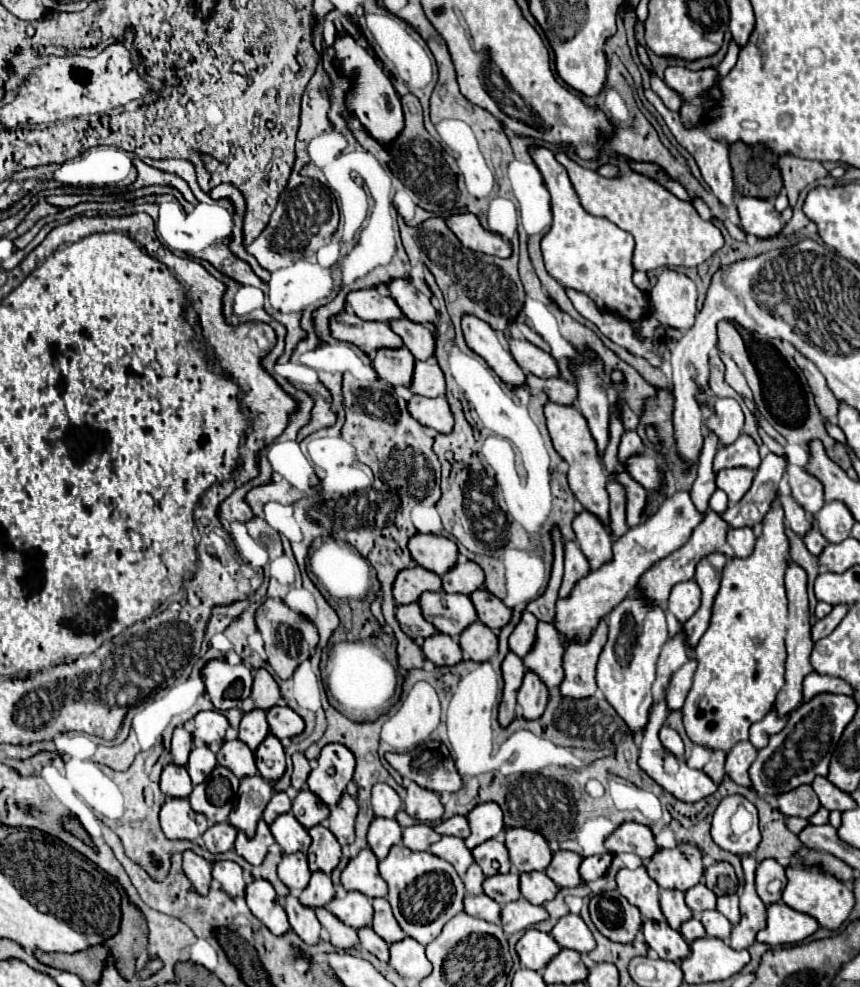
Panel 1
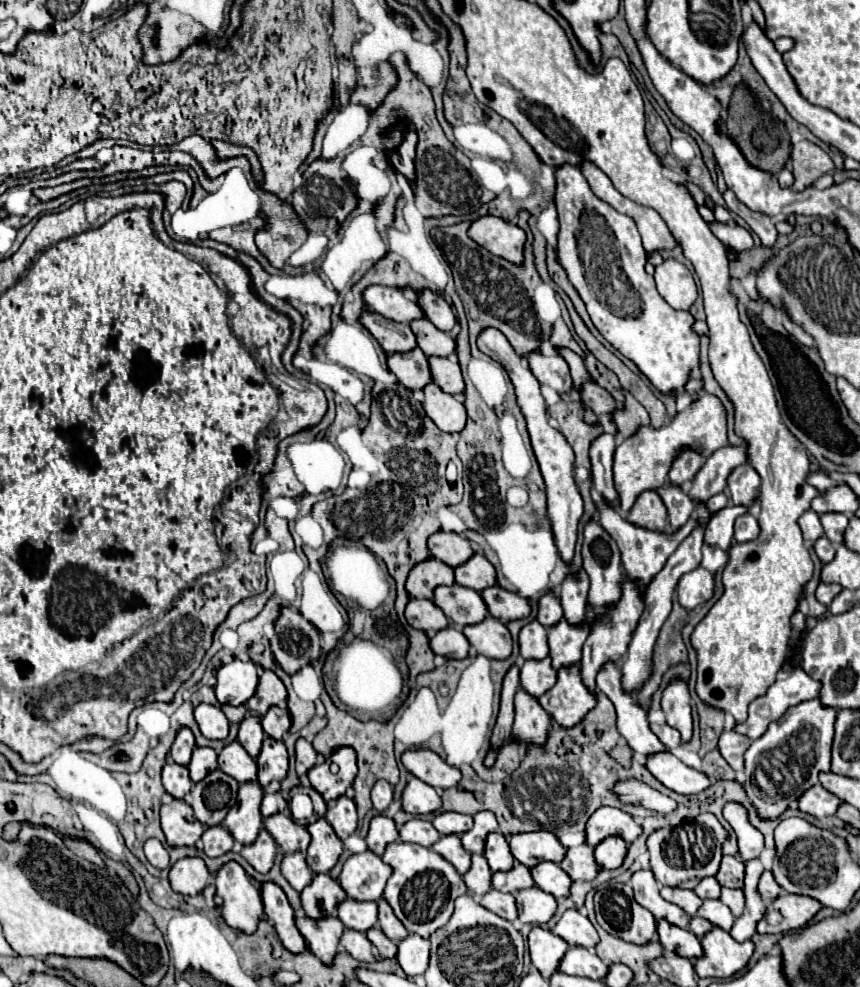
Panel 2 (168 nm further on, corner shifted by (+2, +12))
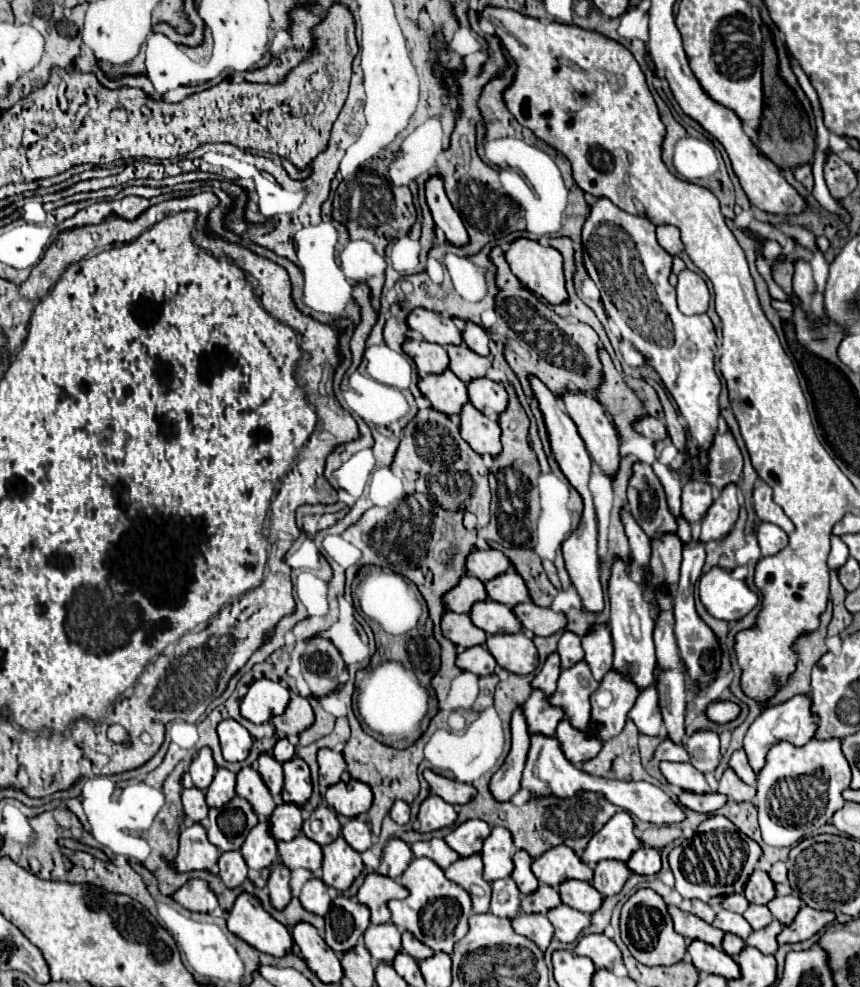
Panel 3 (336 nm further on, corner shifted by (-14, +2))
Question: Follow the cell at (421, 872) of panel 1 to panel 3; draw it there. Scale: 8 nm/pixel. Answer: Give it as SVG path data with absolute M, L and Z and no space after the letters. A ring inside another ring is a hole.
M414 858L404 874L398 878L402 886L408 886L410 896L404 900L390 902L392 922L402 930L412 932L420 942L430 946L434 952L452 952L452 946L466 936L468 918L472 914L470 894L456 882L444 876L444 870L430 858Z

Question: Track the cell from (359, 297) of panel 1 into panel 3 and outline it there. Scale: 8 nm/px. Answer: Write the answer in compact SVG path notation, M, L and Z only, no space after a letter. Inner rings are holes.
M414 308L406 316L406 324L412 330L420 332L424 336L424 340L428 340L428 342L436 342L440 346L462 344L460 328L450 318L444 318L438 312L430 312L430 310L424 310L424 308Z

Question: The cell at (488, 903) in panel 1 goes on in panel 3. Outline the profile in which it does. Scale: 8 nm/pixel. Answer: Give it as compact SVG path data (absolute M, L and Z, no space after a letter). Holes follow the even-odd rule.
M518 912L512 918L512 928L518 934L524 934L526 938L530 938L532 942L536 942L542 950L546 950L546 946L552 940L552 924L548 922L548 918L544 914L526 914L526 912Z

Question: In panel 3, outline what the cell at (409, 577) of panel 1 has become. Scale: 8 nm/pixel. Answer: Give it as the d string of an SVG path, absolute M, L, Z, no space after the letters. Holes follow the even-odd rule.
M464 574L458 584L442 594L442 604L450 612L468 612L474 602L486 600L486 590L484 584L478 578L472 578L470 574Z

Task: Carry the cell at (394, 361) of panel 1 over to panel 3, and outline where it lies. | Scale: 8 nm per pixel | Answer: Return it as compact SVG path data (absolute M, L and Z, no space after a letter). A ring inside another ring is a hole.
M450 370L420 378L418 388L430 400L432 408L444 414L458 414L460 406L468 402L466 384L456 378Z

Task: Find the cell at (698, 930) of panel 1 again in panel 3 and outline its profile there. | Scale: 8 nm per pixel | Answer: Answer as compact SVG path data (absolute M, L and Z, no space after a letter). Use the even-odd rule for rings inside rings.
M724 934L724 938L722 938L722 950L726 954L730 954L730 956L738 954L742 948L744 948L744 942L740 938L736 938L734 934Z

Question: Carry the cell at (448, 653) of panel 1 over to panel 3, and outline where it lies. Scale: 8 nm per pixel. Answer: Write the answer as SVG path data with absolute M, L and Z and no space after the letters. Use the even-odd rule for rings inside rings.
M472 646L472 648L462 650L456 656L456 666L462 670L468 670L468 672L474 672L478 676L486 676L486 674L494 672L496 660L484 646Z

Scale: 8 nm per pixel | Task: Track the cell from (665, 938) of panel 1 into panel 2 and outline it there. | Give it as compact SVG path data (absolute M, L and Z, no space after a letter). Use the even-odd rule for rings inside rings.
M660 920L658 922L658 936L660 936L662 946L678 956L684 956L690 960L696 960L702 956L700 940L690 930L684 930L674 924L668 924L666 920Z

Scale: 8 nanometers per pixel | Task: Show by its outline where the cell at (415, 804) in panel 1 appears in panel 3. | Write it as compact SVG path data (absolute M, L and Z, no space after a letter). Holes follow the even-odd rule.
M430 794L418 812L418 822L420 822L420 832L432 832L438 828L452 826L456 820L456 810L452 804L444 802L440 796Z

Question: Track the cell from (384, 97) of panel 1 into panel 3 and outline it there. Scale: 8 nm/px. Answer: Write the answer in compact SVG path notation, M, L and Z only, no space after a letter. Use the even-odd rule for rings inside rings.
M440 176L428 178L424 190L426 190L428 208L432 212L432 218L434 218L436 226L444 232L446 240L450 240L456 246L464 246L468 242L468 234L464 230L464 224L462 224L460 216L456 214L456 210L452 208L452 204L446 198L442 178Z

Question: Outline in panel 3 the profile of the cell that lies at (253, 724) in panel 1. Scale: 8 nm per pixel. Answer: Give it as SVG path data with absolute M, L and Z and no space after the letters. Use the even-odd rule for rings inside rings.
M268 752L260 754L256 760L256 770L260 772L260 776L264 778L266 786L270 788L270 792L278 798L282 784L284 784L284 776L282 776L282 764Z

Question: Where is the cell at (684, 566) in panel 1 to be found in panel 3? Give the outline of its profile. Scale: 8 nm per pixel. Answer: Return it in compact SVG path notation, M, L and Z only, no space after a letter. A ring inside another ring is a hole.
M610 670L592 696L590 724L602 724L598 736L606 742L622 732L626 716L638 698L638 688L626 674Z

